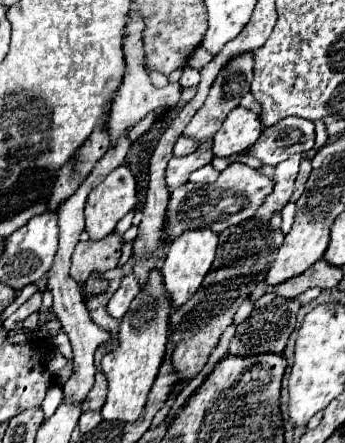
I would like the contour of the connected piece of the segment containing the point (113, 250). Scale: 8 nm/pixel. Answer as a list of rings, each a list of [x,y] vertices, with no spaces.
[[[109,234],[103,240],[87,240],[75,246],[71,258],[71,278],[83,284],[93,274],[103,274],[119,264],[123,240],[119,234]]]

